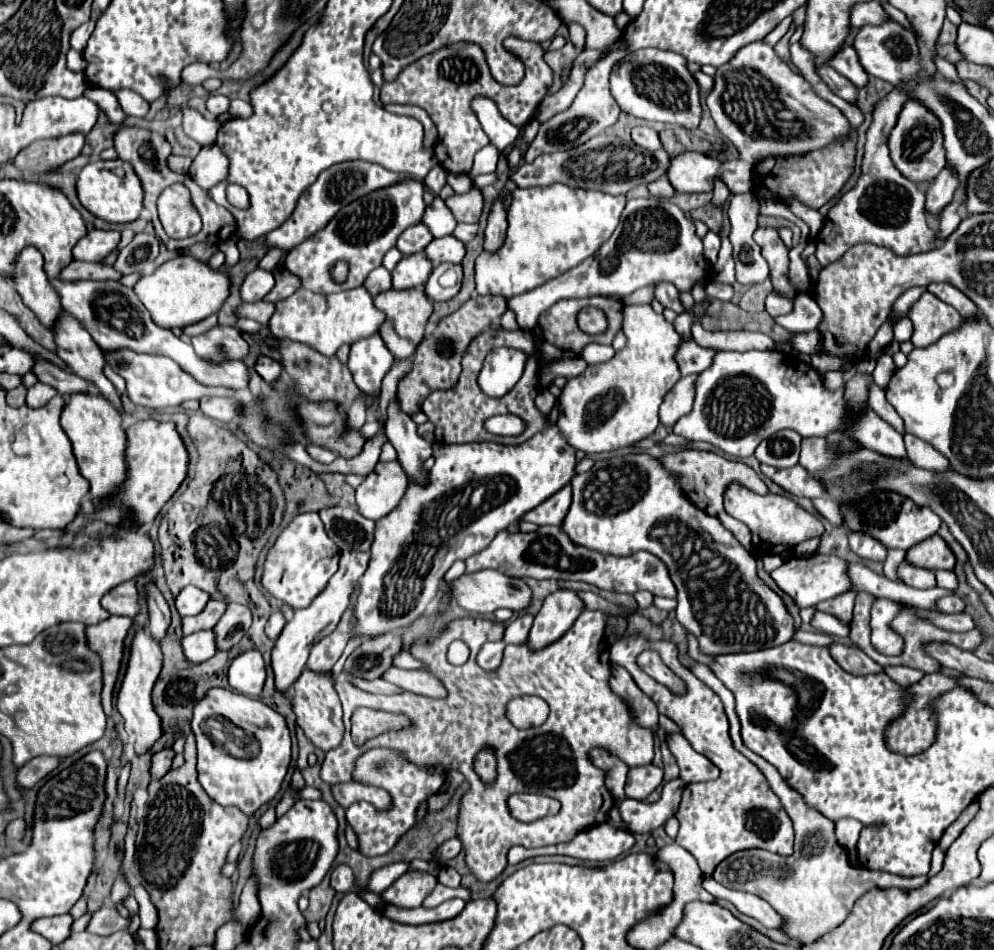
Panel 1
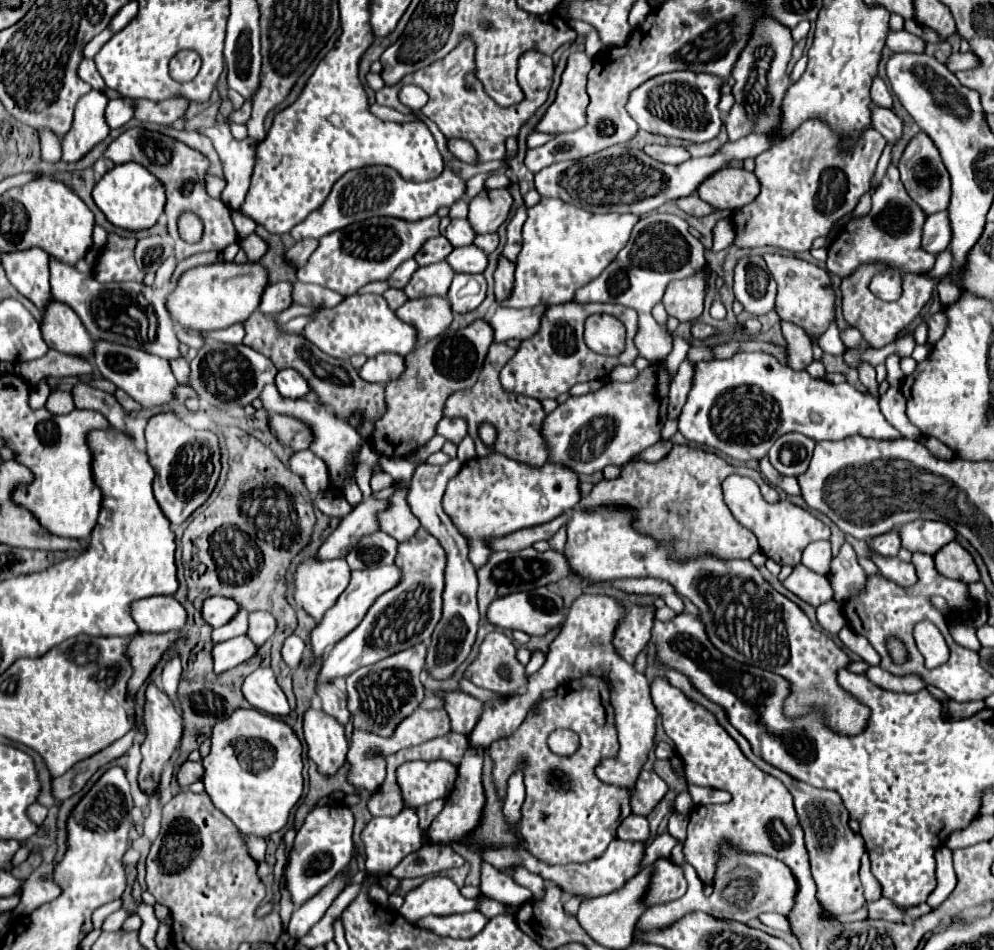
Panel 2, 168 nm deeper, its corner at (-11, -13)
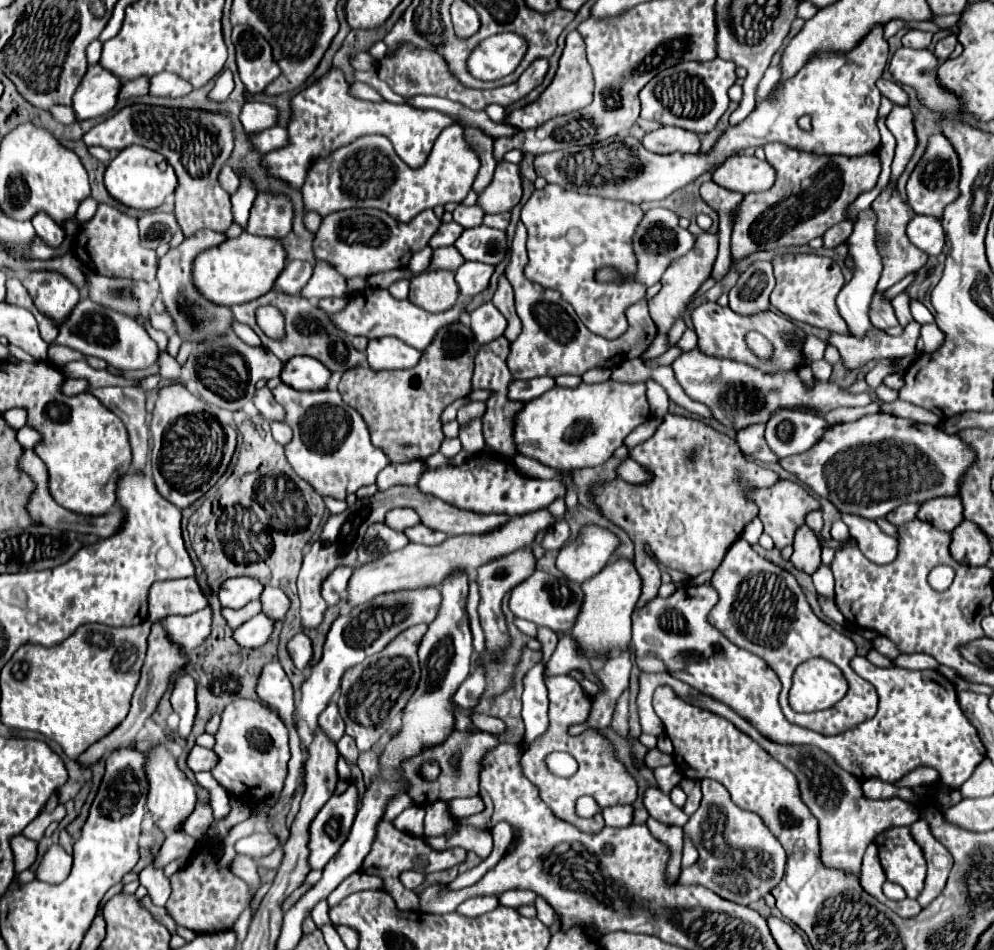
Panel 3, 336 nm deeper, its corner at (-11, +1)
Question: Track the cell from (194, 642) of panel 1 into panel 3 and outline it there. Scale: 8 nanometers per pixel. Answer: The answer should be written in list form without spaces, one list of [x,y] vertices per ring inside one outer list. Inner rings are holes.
[[[258,613],[250,621],[242,623],[238,629],[234,629],[234,641],[238,641],[238,645],[242,645],[246,649],[260,647],[268,641],[268,637],[272,633],[272,627],[274,627],[272,619]]]

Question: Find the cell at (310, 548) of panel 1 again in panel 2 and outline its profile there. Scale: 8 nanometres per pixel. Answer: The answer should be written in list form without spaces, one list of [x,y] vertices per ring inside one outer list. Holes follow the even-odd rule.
[[[316,557],[306,559],[304,563],[300,563],[298,571],[296,571],[296,593],[294,599],[296,603],[302,605],[302,609],[312,615],[316,621],[320,621],[324,617],[324,613],[338,601],[338,597],[342,595],[342,591],[348,587],[350,581],[350,567],[344,559],[334,559],[334,561],[318,561]]]

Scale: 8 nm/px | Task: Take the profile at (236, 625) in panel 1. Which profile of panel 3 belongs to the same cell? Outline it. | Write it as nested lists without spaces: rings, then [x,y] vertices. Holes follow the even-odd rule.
[[[264,587],[260,595],[260,603],[262,603],[262,613],[274,621],[282,619],[290,607],[288,597],[276,587]]]

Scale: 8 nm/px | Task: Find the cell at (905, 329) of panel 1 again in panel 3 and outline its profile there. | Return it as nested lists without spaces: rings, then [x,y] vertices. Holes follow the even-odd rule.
[[[912,301],[912,303],[910,303],[910,309],[912,309],[912,317],[914,317],[914,321],[918,321],[920,325],[934,323],[932,313],[930,313],[930,311],[920,303],[920,301]]]

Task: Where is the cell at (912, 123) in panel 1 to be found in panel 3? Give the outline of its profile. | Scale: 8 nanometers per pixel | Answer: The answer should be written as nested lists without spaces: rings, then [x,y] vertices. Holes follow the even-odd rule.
[[[940,133],[930,135],[926,151],[918,161],[918,165],[914,167],[914,171],[910,173],[910,179],[906,185],[908,205],[914,209],[914,213],[942,217],[944,207],[958,197],[958,177],[960,177],[960,167],[958,167],[958,155],[954,147]]]

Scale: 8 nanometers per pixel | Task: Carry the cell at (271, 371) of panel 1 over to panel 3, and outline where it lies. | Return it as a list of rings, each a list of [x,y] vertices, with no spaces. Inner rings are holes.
[[[292,357],[284,369],[280,379],[298,389],[298,391],[316,391],[316,389],[324,389],[326,381],[330,377],[330,371],[316,359],[310,357]]]

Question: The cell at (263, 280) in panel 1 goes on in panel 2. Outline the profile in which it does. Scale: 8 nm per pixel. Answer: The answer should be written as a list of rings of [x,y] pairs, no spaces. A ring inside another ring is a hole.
[[[280,281],[280,283],[272,283],[266,287],[264,295],[262,295],[262,303],[260,303],[260,311],[266,315],[278,315],[284,309],[288,309],[294,299],[292,299],[292,283],[290,281]]]

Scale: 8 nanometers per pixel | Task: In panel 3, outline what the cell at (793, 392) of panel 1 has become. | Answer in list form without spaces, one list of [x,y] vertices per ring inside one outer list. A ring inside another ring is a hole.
[[[698,347],[682,353],[672,363],[672,369],[684,393],[694,401],[704,403],[710,409],[712,419],[716,419],[720,425],[732,427],[734,431],[746,429],[746,425],[758,425],[758,423],[766,425],[770,417],[780,409],[804,407],[812,415],[826,417],[830,411],[838,407],[864,407],[872,401],[866,391],[854,395],[830,379],[828,381],[814,379],[814,385],[806,387],[804,381],[798,377],[796,369],[764,373],[762,369],[752,369],[752,365],[734,359],[708,357]]]

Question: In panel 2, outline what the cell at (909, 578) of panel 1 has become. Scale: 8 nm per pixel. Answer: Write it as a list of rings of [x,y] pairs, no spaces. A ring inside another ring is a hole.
[[[870,551],[870,559],[876,563],[878,571],[886,579],[890,579],[898,585],[912,585],[916,581],[916,571],[914,571],[912,563],[904,563],[898,557],[884,557],[876,551]]]

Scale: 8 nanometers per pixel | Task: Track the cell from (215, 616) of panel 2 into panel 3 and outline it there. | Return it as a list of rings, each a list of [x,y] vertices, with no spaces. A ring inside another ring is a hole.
[[[236,577],[236,579],[226,579],[218,591],[218,599],[222,603],[222,607],[244,607],[248,601],[258,599],[262,593],[262,585],[260,581],[252,579],[252,577]]]

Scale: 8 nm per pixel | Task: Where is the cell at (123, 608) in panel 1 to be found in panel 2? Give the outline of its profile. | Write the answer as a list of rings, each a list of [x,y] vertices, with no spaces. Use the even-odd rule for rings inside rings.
[[[172,595],[140,599],[132,603],[130,613],[142,633],[164,633],[186,625],[186,609]]]

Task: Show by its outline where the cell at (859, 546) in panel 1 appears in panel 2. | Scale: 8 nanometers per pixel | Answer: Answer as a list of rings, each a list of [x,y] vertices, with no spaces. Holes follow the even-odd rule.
[[[888,531],[880,537],[874,537],[874,541],[870,541],[870,547],[882,555],[896,555],[900,549],[900,535],[898,531]]]

